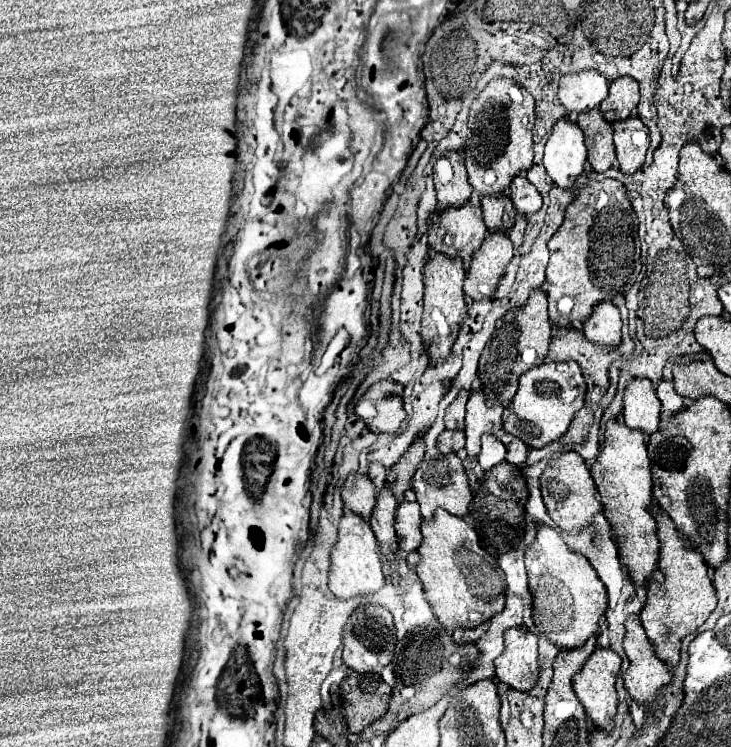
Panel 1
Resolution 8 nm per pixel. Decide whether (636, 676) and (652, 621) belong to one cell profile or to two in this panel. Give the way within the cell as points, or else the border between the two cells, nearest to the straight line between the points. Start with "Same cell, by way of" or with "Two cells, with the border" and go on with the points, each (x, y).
Two cells, with the border (639, 616), (641, 623), (645, 628), (647, 637), (654, 643), (655, 653), (659, 656), (659, 659), (662, 659), (670, 667), (670, 670), (672, 670)

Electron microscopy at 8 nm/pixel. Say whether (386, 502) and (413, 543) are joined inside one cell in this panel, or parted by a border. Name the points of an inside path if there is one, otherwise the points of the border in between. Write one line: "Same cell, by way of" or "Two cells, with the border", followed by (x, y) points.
Two cells, with the border (398, 550), (398, 539), (395, 533), (394, 524), (395, 511), (397, 510), (397, 507), (399, 506), (400, 502)

